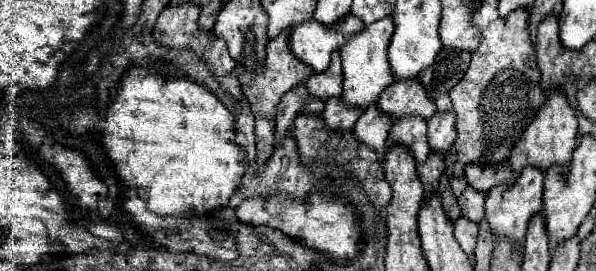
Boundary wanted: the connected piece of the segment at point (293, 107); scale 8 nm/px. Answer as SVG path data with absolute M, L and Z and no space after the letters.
M299 87L293 89L291 93L287 93L287 97L283 97L283 101L279 103L277 115L275 115L275 137L277 143L281 145L281 141L285 141L289 125L293 125L295 117L299 115L319 115L323 111L323 101L311 101L311 97L307 97L307 89Z

